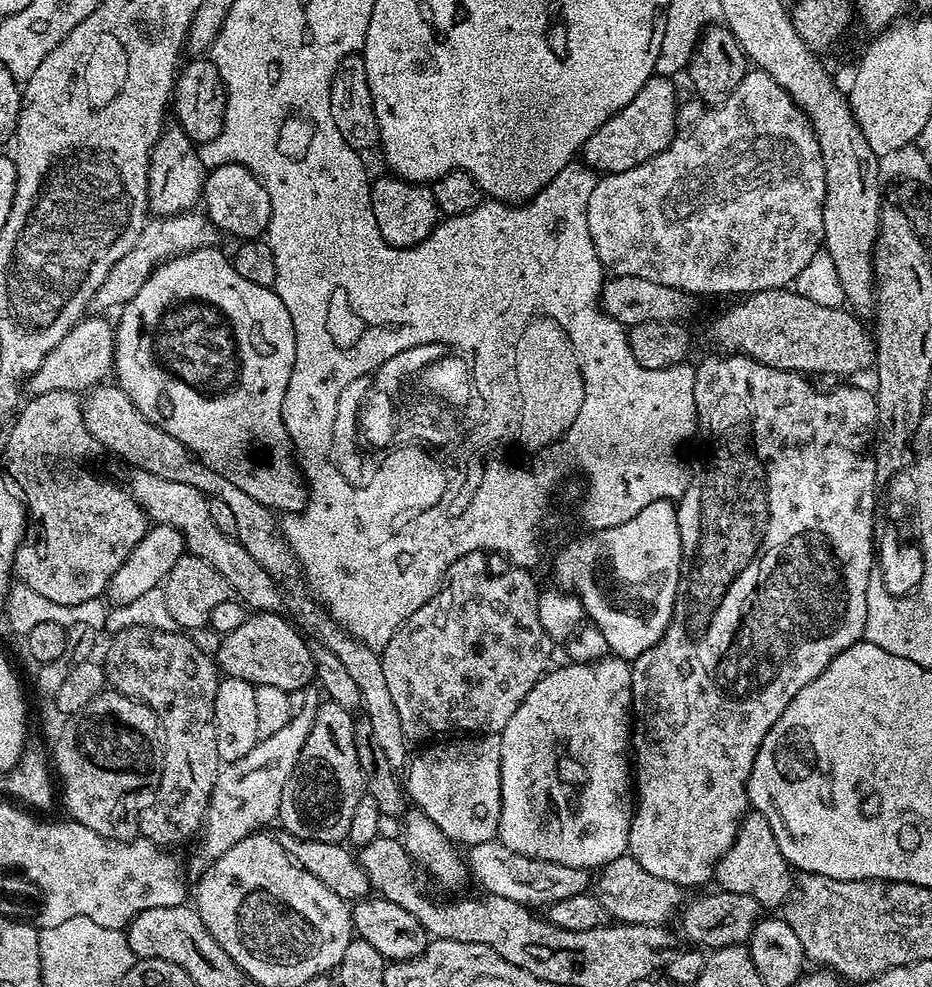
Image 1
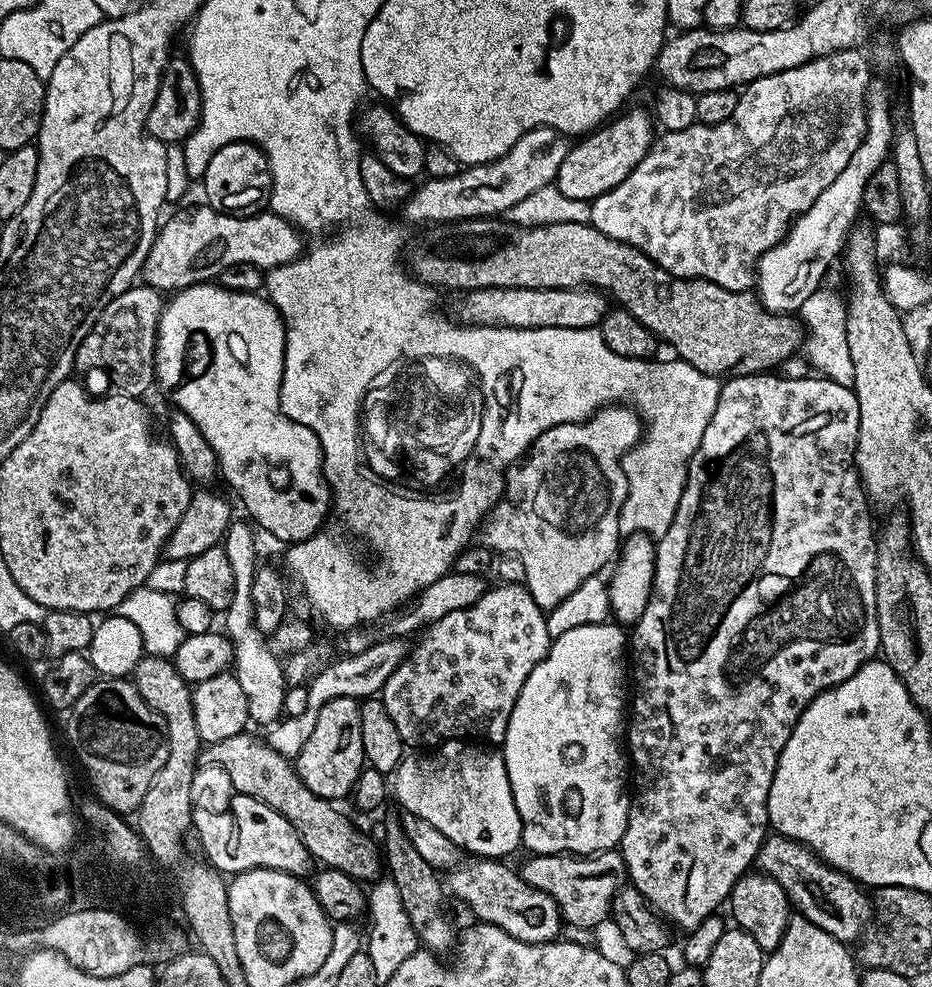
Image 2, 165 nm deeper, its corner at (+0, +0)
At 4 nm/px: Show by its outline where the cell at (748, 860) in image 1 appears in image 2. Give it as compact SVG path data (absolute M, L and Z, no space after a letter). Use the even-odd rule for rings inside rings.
M779 834L765 836L764 844L756 855L755 867L763 875L778 882L778 886L782 886L788 896L791 907L799 915L814 922L814 926L826 930L826 934L838 938L846 945L851 945L852 940L859 941L865 935L864 927L872 912L874 916L873 901L864 893L867 891L846 873L824 863L815 852L797 840Z

